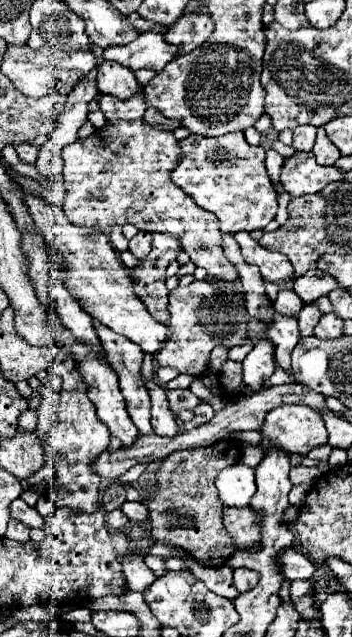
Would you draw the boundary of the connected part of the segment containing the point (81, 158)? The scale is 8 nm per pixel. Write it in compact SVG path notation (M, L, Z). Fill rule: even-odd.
M144 93L132 95L126 101L102 95L98 103L108 119L108 125L94 131L86 139L78 139L62 151L66 187L64 213L70 223L96 231L108 231L114 225L132 223L140 231L170 233L180 239L182 249L190 255L196 267L206 269L210 277L234 285L240 283L236 269L224 257L222 233L216 215L198 207L170 181L170 171L180 159L178 141L170 131L144 125Z

